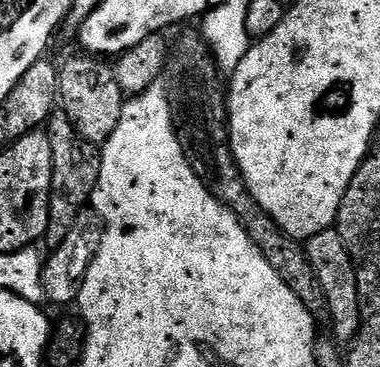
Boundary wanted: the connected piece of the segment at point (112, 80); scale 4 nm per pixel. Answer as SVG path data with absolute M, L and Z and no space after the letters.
M96 55L79 56L72 57L65 65L59 66L58 101L63 113L72 120L76 130L87 141L100 147L110 139L110 135L114 135L114 127L118 127L118 123L122 119L126 94L120 88L115 68L107 60Z

